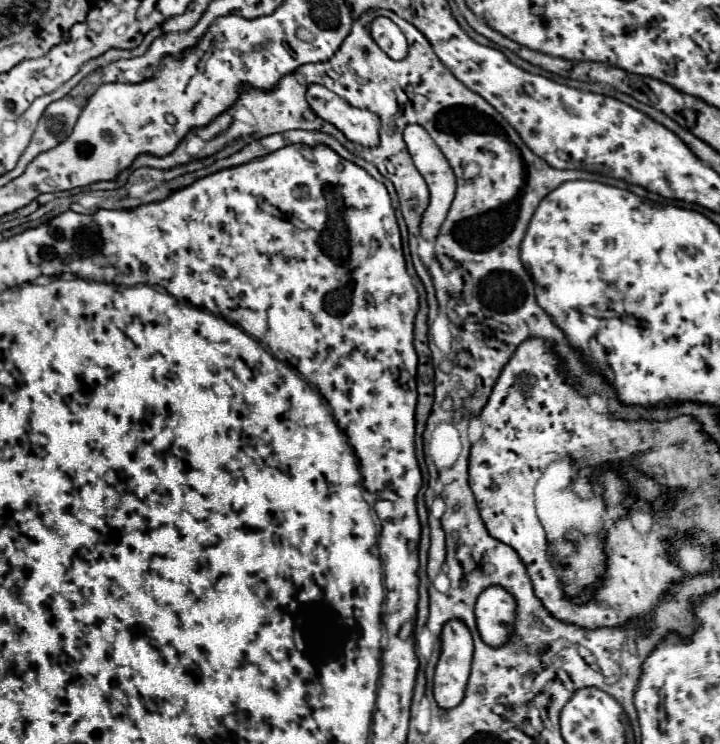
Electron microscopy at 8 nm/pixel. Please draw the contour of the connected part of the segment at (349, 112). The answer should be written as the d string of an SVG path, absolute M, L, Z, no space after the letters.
M321 84L307 88L307 102L317 116L339 128L349 140L361 146L379 144L379 118L371 110L356 110Z

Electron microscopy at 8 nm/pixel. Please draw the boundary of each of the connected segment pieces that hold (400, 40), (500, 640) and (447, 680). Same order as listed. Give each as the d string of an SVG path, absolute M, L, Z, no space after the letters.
M377 16L371 22L371 36L389 58L403 60L407 56L407 40L393 20L385 16Z
M501 586L487 588L475 606L477 628L489 646L501 646L513 632L515 600Z
M463 620L445 622L441 632L441 656L435 668L435 700L441 708L455 708L469 680L473 656L473 638Z

